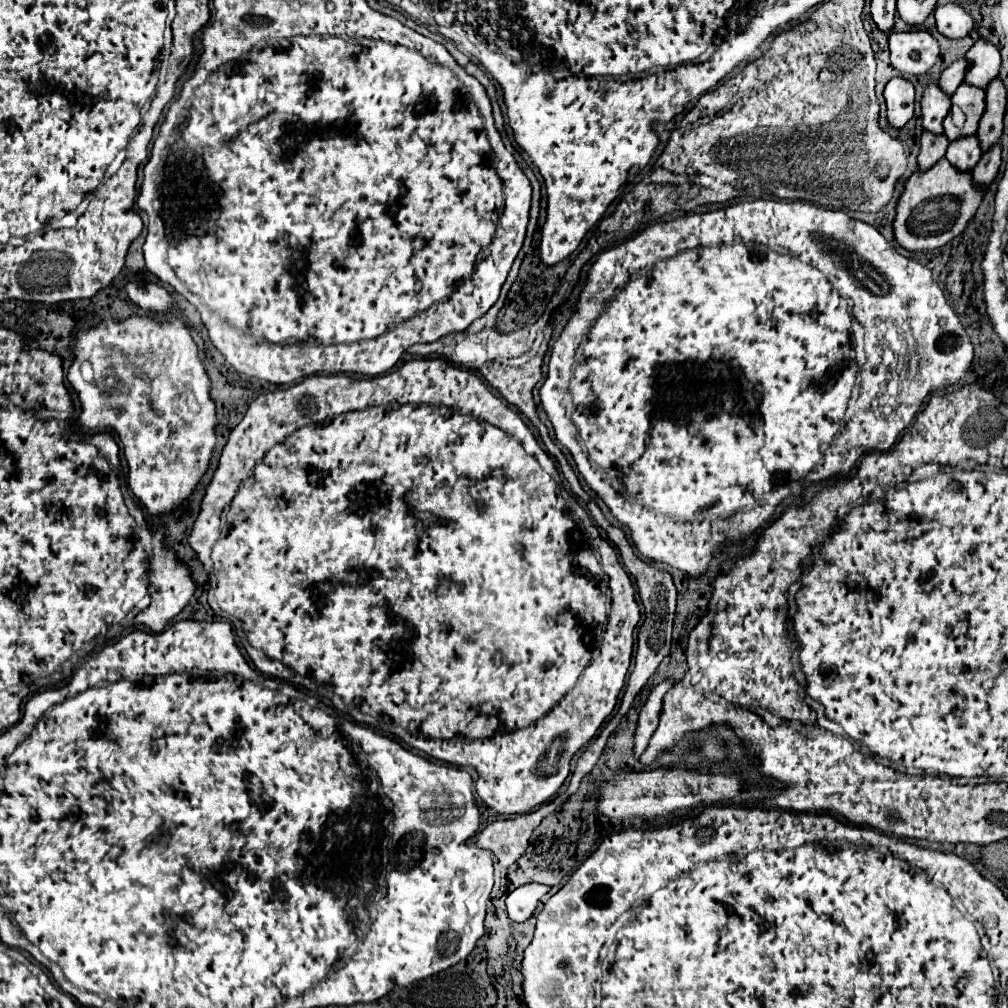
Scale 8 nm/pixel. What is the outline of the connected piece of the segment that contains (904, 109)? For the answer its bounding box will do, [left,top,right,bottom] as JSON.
[884,78,914,130]

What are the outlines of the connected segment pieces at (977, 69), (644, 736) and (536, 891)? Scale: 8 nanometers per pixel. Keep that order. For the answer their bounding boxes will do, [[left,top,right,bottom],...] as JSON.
[[964,40,1000,88],[634,678,676,758],[506,884,550,922]]

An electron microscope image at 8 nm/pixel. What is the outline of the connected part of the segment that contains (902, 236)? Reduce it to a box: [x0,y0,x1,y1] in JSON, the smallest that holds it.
[892,158,982,252]

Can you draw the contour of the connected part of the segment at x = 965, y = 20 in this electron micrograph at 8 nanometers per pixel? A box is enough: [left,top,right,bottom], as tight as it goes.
[934,4,974,40]

